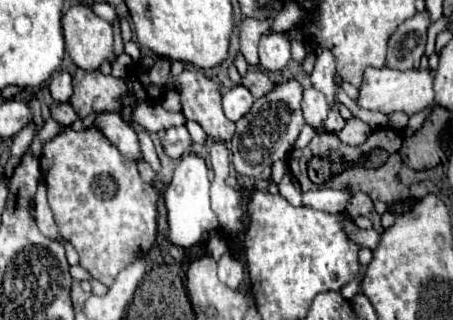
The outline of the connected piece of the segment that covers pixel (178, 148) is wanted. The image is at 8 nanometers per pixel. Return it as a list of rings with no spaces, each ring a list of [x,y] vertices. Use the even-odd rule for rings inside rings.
[[[170,127],[164,137],[164,151],[168,157],[172,155],[184,155],[192,145],[192,137],[186,127]]]

